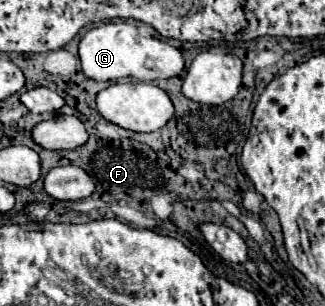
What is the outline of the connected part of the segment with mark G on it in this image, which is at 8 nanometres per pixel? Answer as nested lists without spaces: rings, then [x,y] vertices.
[[[126,21],[122,23],[102,23],[92,27],[78,45],[78,57],[82,73],[94,81],[116,81],[124,77],[134,77],[138,81],[170,79],[184,69],[184,59],[180,49],[154,37],[142,37],[138,29]]]

